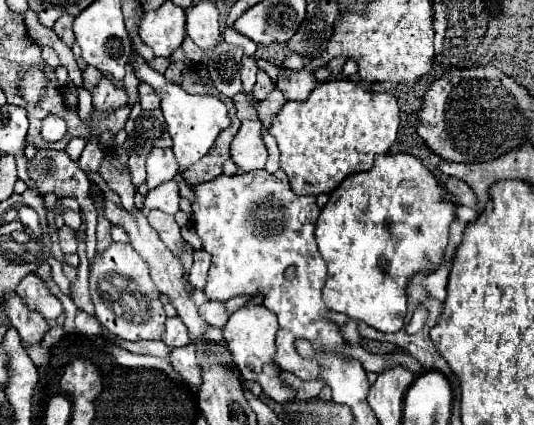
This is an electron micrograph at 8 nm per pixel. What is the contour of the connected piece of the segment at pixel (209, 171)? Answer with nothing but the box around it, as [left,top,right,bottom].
[183,96,241,184]

